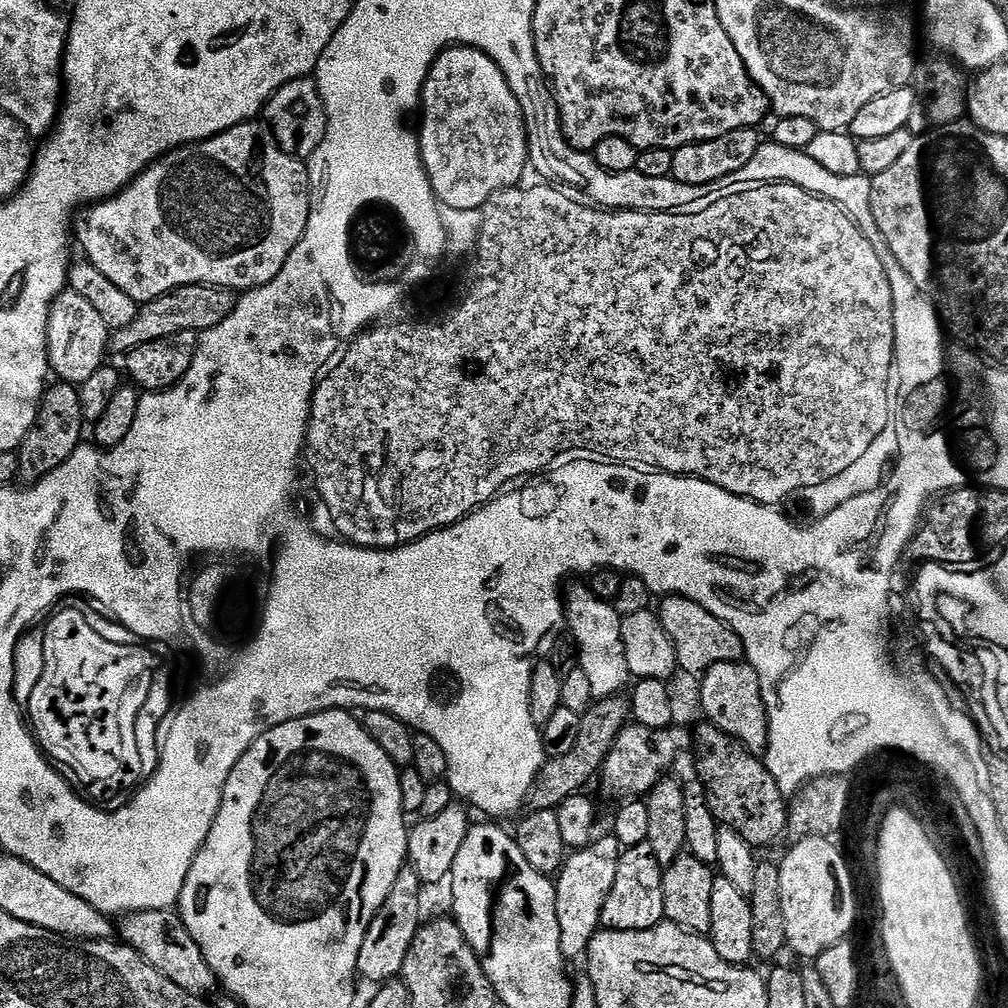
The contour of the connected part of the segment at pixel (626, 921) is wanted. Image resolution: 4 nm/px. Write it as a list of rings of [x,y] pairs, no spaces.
[[[648,843],[623,849],[610,898],[606,898],[606,906],[602,906],[601,925],[609,932],[650,930],[658,926],[664,920],[663,881],[664,869],[660,867],[658,858],[654,858],[654,850]]]

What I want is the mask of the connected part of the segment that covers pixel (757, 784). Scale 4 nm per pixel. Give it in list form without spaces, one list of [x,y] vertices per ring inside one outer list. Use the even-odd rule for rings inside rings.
[[[700,722],[694,728],[695,752],[694,776],[708,792],[708,808],[717,824],[734,830],[756,850],[787,833],[789,801],[761,757],[746,750],[737,740],[730,738],[730,734],[718,730],[718,726],[707,722]]]

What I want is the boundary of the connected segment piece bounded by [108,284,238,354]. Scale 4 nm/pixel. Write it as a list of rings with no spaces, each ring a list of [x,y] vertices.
[[[191,284],[170,290],[148,304],[140,305],[138,314],[134,314],[134,322],[122,326],[122,330],[111,330],[108,346],[113,353],[127,354],[138,346],[146,346],[146,342],[158,342],[158,338],[166,338],[170,334],[183,332],[201,333],[218,326],[222,318],[230,318],[238,296],[233,289],[220,288],[217,284]]]

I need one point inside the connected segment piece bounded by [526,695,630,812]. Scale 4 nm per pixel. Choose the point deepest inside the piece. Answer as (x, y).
(560, 777)

